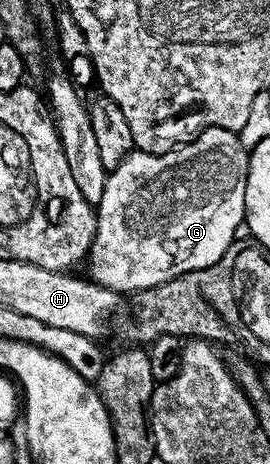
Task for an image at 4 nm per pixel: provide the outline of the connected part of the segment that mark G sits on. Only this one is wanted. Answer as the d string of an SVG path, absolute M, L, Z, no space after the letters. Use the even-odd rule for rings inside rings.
M208 127L206 131L190 139L188 143L182 143L174 151L168 151L162 155L152 155L146 151L132 150L127 158L118 165L115 170L105 176L105 192L97 211L97 236L87 256L88 278L101 287L106 287L118 293L131 291L138 293L150 287L163 285L183 273L191 273L193 270L203 270L208 267L216 268L217 262L221 263L230 247L234 246L237 230L242 230L245 222L245 194L247 193L247 173L249 172L249 151L241 144L240 134L236 131Z

